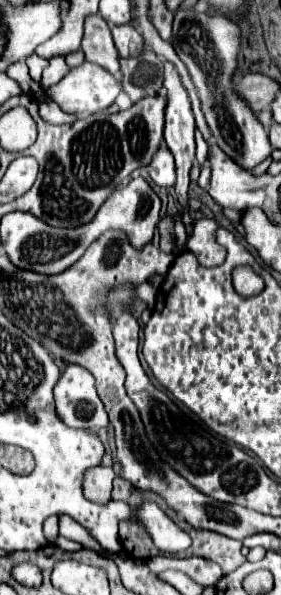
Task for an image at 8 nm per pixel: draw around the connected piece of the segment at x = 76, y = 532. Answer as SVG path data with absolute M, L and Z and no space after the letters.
M63 514L59 516L59 532L61 532L61 536L65 536L65 538L69 538L69 540L75 540L75 542L81 542L85 548L95 550L99 556L109 558L109 554L99 546L99 542L89 534L89 530L85 530L81 524L69 520L69 518L63 516Z

